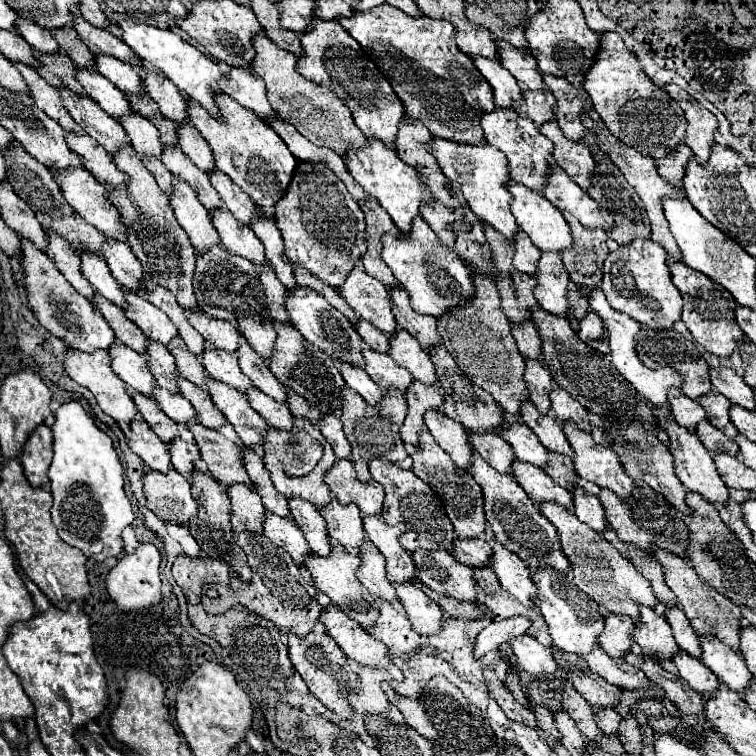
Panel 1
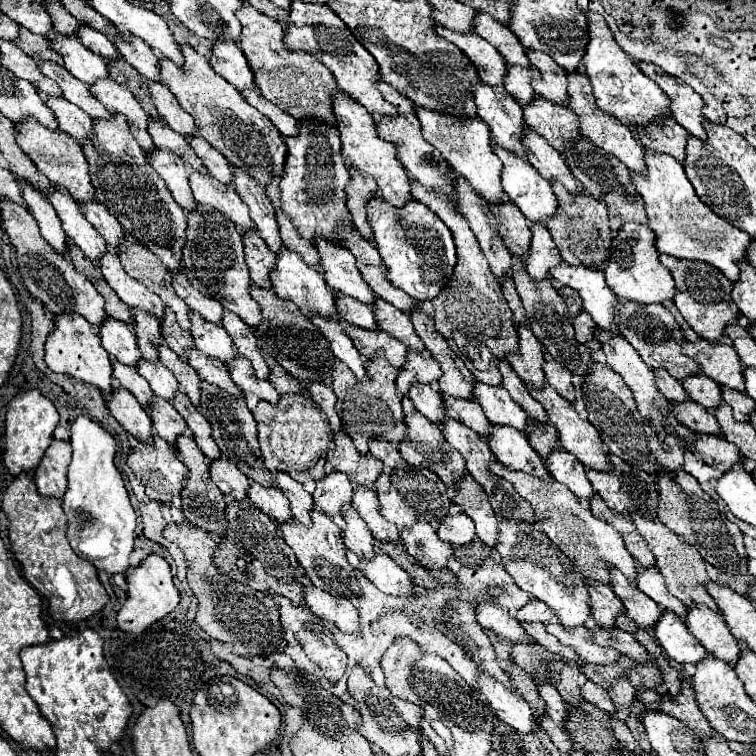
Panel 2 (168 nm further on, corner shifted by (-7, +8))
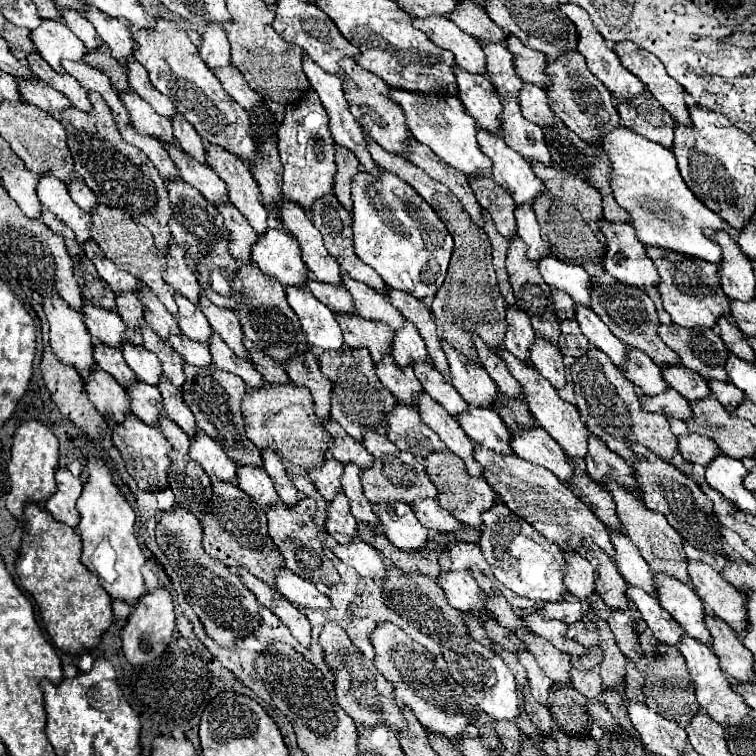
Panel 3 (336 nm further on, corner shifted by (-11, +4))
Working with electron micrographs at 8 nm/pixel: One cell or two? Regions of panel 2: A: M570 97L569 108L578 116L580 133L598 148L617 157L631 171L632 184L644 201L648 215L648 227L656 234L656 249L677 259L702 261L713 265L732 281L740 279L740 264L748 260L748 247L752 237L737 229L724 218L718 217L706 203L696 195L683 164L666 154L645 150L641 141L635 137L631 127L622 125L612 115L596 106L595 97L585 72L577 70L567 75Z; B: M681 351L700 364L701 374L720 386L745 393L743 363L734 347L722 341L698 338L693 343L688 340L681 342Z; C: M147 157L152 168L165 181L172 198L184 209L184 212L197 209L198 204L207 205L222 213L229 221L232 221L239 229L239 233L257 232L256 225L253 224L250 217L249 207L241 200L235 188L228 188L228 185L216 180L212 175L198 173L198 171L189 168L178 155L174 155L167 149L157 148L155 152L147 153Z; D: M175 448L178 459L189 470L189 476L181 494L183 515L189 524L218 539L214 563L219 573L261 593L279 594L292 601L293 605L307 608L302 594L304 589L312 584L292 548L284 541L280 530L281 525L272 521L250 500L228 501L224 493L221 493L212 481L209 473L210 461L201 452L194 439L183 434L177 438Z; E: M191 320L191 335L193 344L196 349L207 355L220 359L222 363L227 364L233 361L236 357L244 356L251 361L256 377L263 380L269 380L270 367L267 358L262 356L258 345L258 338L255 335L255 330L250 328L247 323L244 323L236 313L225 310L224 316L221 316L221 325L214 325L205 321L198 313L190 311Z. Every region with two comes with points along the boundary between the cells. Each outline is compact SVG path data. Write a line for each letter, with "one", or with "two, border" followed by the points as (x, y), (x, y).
A: two, border (645, 150), (646, 172), (631, 172)
B: one
C: two, border (188, 167), (186, 169), (188, 184), (193, 198), (199, 203)
D: two, border (228, 501), (224, 510), (227, 517), (227, 527), (225, 533), (218, 539)
E: two, border (221, 325), (231, 338), (239, 355)

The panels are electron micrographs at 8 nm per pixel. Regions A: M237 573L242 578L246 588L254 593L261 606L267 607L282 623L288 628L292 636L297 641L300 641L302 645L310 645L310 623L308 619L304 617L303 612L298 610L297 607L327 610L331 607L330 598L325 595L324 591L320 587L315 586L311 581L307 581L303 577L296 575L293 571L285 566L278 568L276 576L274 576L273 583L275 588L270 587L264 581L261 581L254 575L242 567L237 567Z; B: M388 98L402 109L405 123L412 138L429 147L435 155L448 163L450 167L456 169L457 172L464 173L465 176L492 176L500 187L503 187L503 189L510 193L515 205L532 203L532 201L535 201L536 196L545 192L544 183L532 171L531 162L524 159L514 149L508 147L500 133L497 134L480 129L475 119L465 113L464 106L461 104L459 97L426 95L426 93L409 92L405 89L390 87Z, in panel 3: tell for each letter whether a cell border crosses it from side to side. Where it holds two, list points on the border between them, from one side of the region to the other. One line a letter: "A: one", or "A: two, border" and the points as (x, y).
A: two, border (274, 589), (286, 599), (297, 606)
B: two, border (479, 128), (475, 135), (479, 148), (491, 161), (490, 174)

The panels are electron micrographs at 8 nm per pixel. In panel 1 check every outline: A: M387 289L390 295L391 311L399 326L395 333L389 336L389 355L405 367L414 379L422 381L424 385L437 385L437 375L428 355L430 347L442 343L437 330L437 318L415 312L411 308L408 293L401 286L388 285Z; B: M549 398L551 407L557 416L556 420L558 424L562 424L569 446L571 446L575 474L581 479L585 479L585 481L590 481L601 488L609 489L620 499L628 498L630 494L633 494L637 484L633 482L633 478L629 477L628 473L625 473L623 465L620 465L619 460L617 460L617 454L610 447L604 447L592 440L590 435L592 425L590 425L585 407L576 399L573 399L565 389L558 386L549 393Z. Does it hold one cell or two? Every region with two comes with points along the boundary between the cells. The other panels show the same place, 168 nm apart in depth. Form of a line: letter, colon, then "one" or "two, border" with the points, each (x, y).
A: two, border (399, 327), (404, 328), (427, 352)
B: two, border (563, 424), (566, 420), (570, 419), (589, 433)

